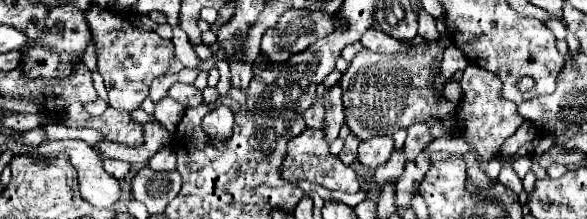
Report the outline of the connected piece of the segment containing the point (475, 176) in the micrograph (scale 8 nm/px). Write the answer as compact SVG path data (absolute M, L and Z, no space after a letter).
M469 64L463 72L463 98L457 106L455 112L455 120L457 120L457 134L471 144L473 150L457 156L463 158L467 164L467 190L469 192L485 192L487 188L491 188L491 184L495 184L497 180L491 180L481 168L479 168L479 160L489 162L495 158L495 154L499 154L501 144L515 134L515 130L519 128L519 124L523 122L523 118L519 116L517 108L513 102L503 100L501 96L501 80L499 76L495 76L493 72L485 72L483 68Z

